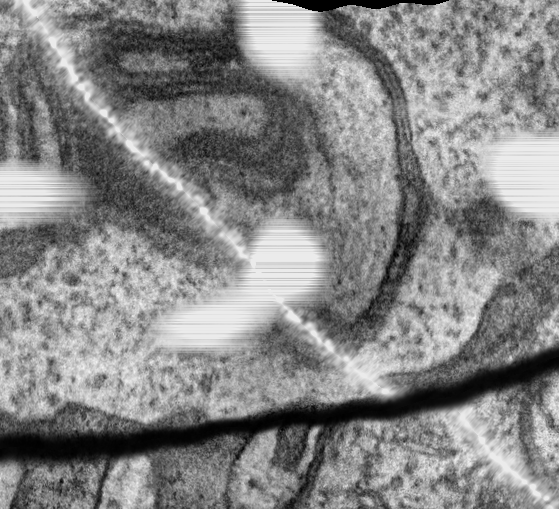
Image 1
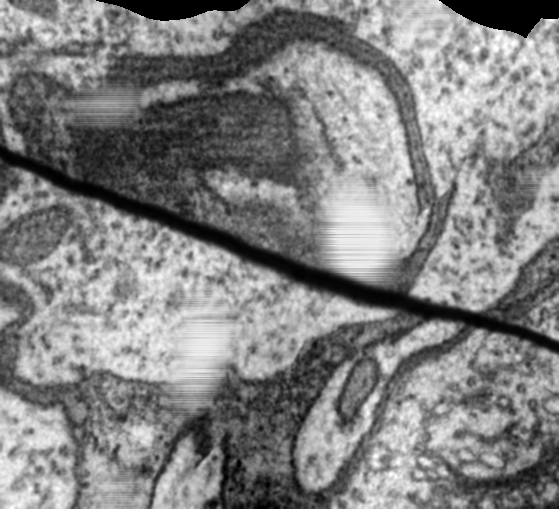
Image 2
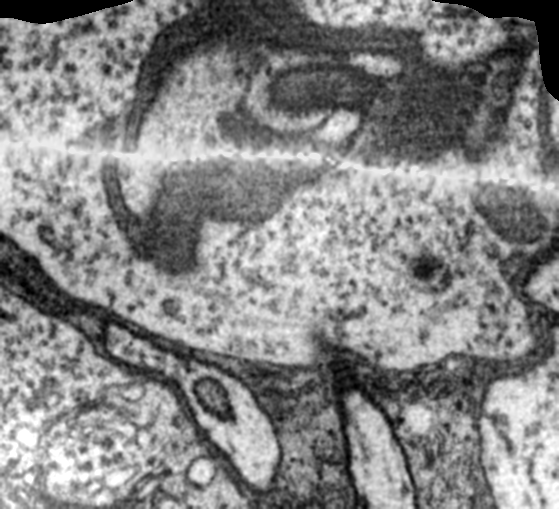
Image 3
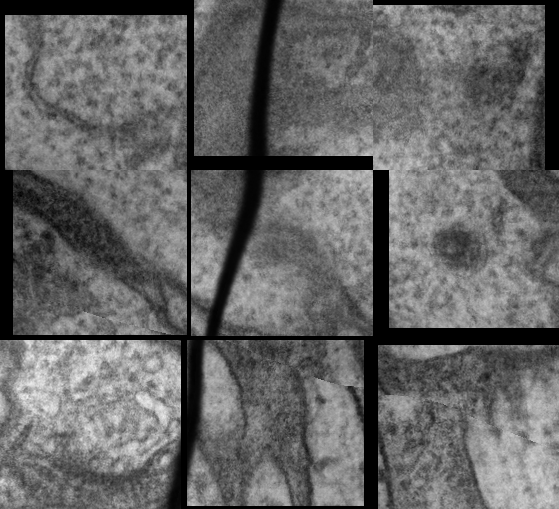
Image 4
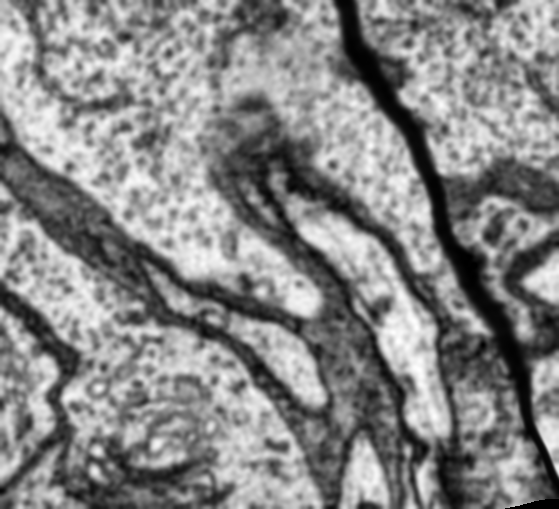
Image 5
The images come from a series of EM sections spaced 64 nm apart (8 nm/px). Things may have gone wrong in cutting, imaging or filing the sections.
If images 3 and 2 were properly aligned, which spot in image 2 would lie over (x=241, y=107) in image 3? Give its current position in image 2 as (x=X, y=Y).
(x=308, y=139)

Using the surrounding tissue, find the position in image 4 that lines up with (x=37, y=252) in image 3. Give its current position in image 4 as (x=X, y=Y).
(x=109, y=221)

